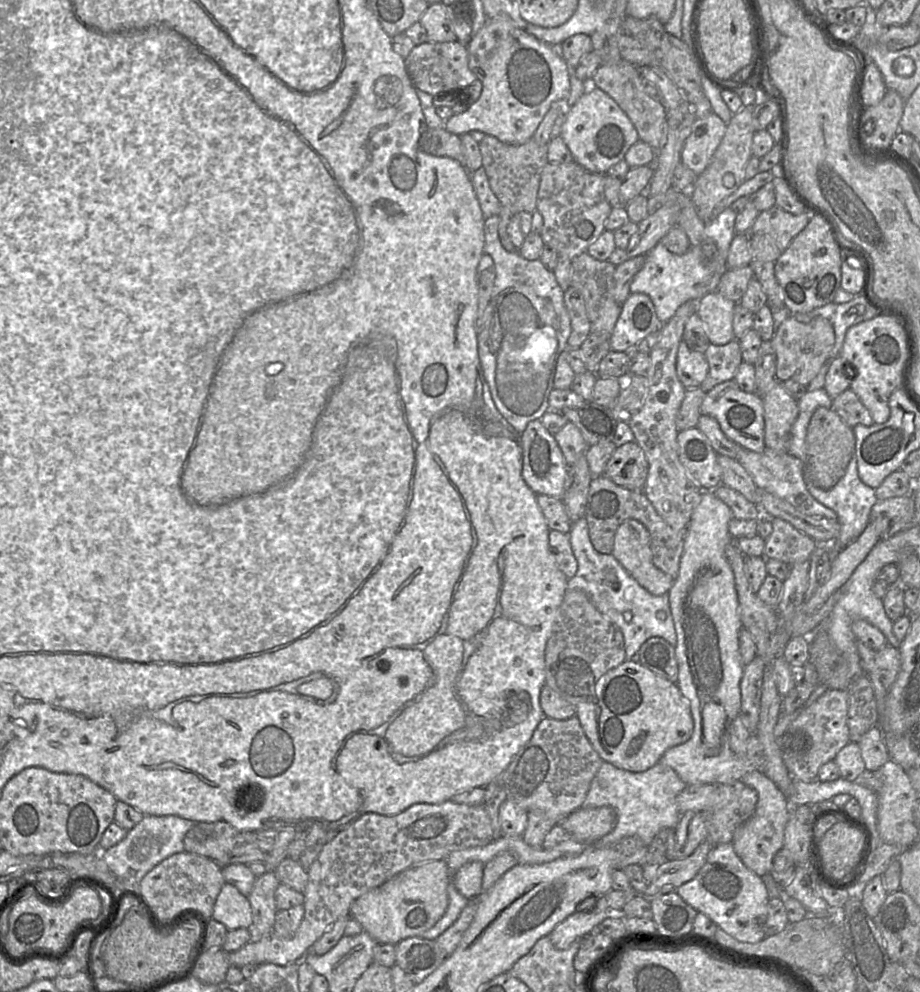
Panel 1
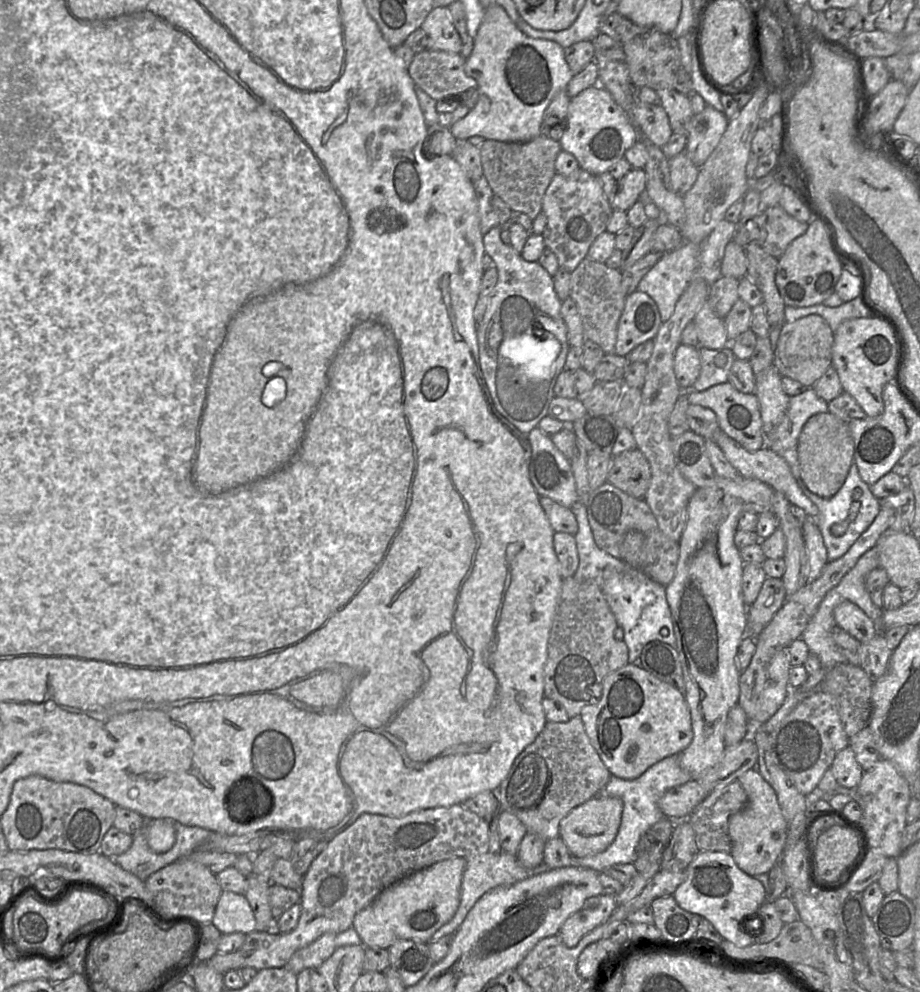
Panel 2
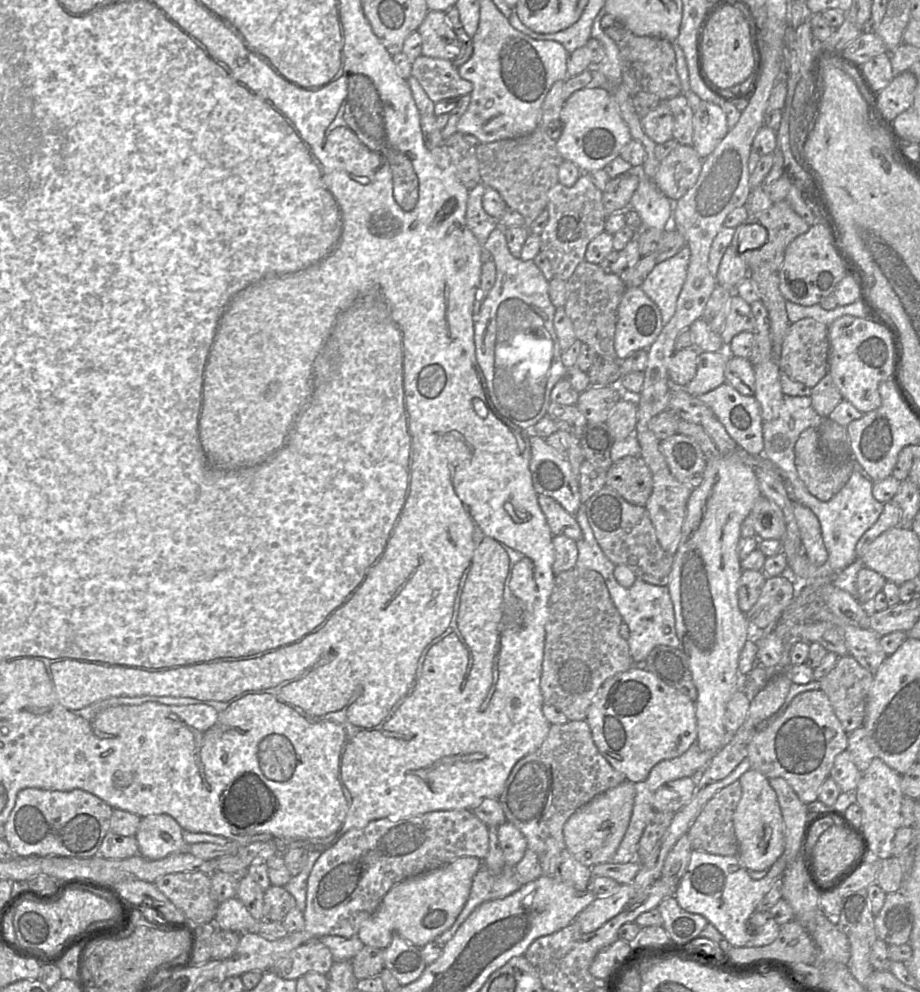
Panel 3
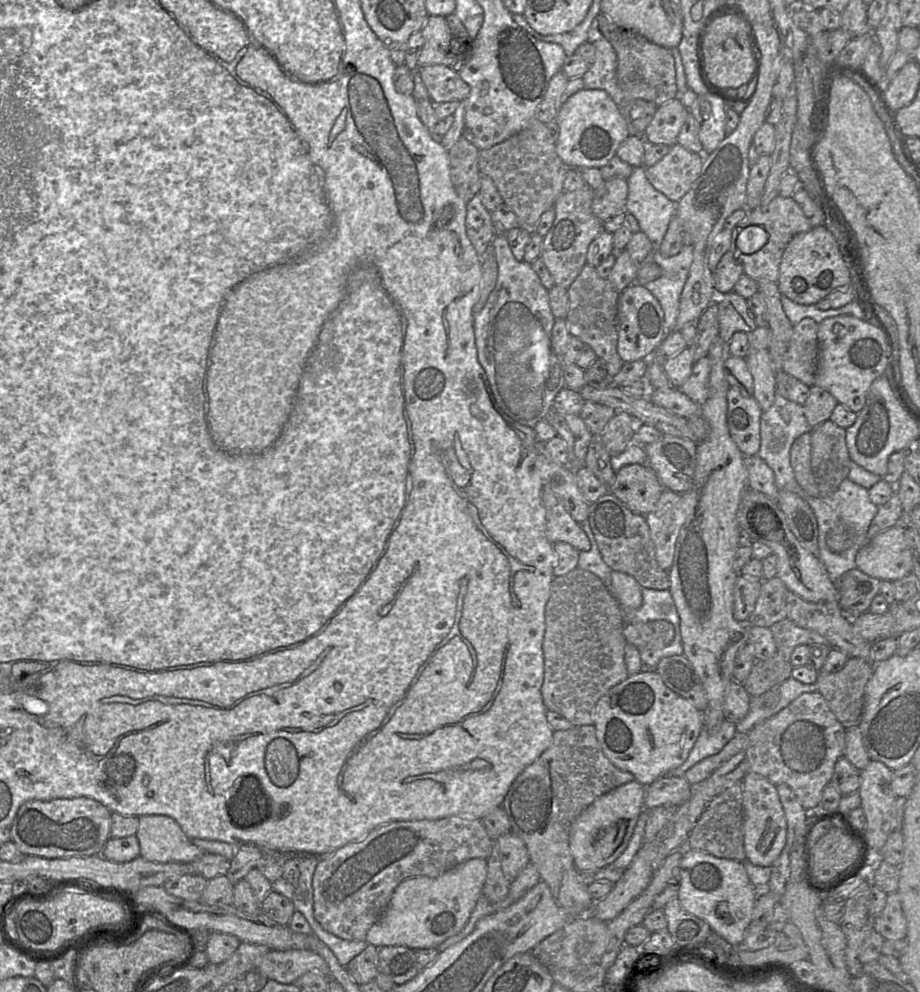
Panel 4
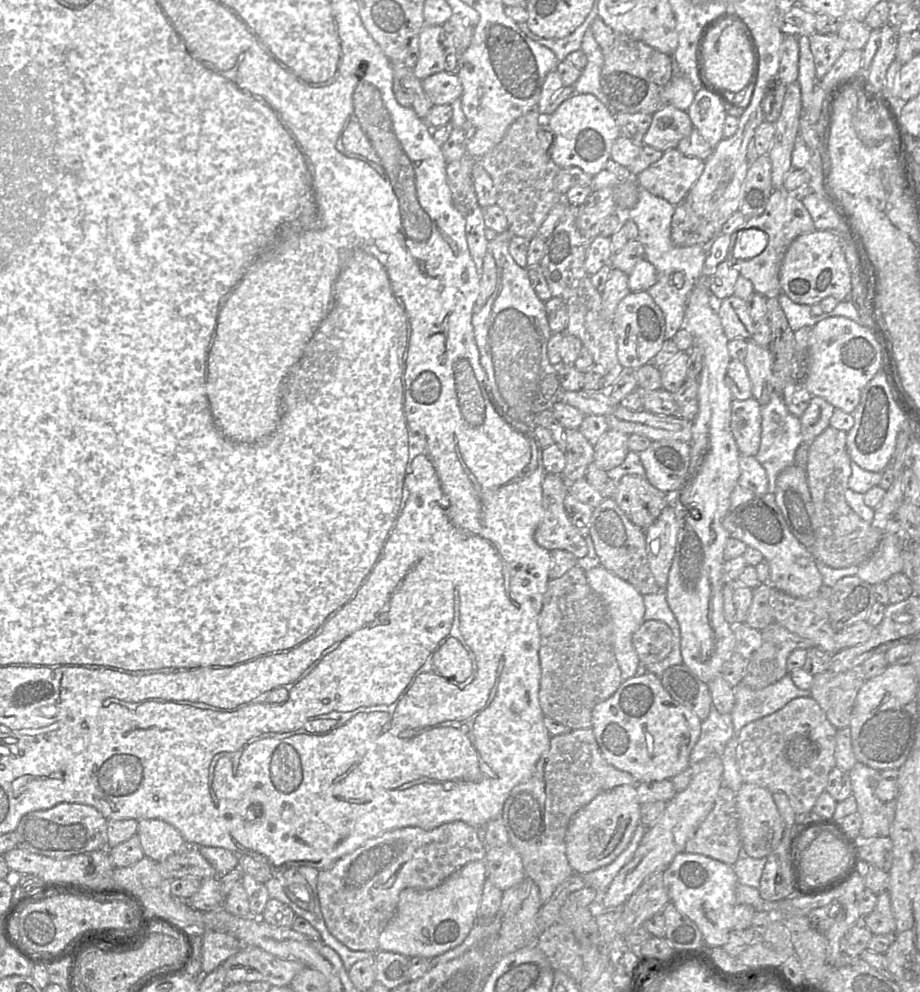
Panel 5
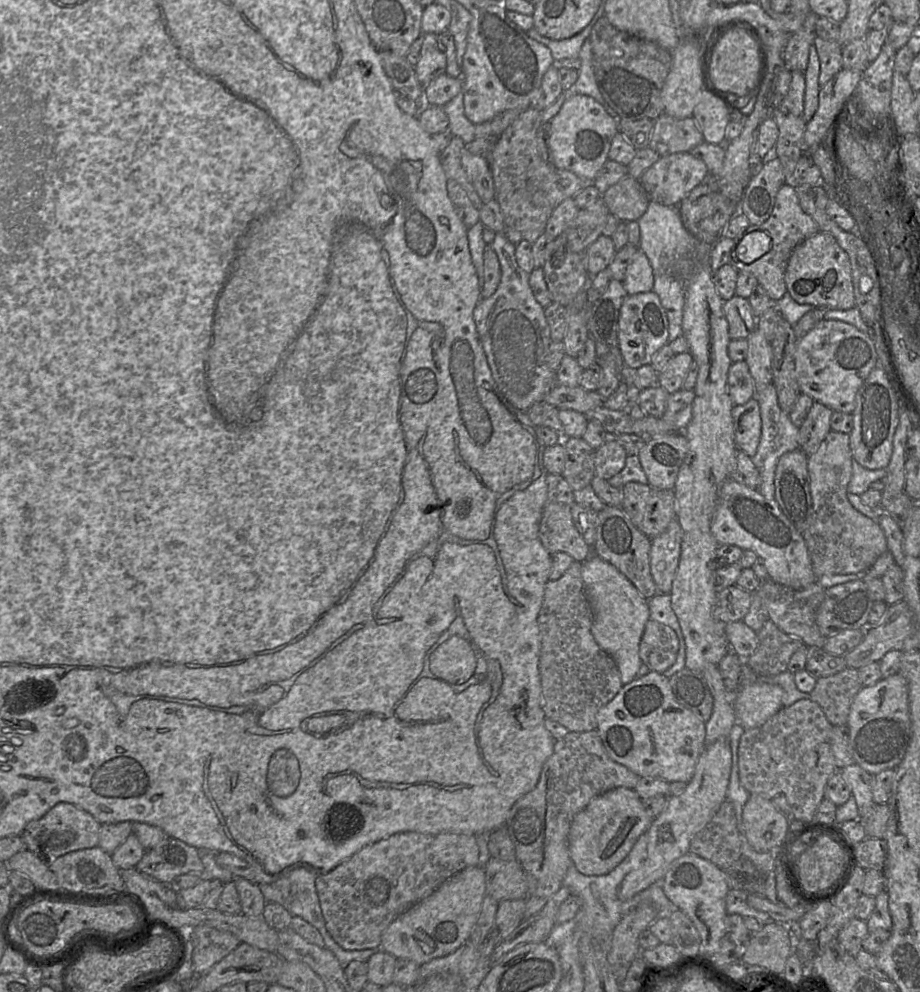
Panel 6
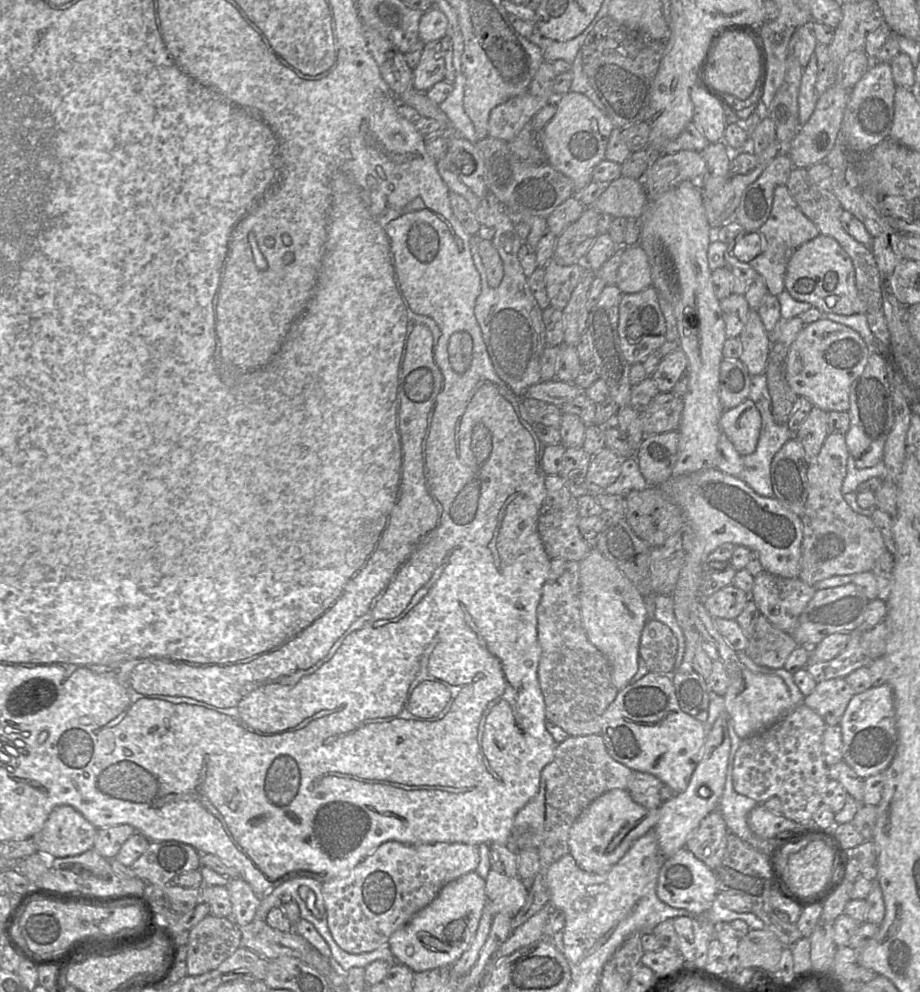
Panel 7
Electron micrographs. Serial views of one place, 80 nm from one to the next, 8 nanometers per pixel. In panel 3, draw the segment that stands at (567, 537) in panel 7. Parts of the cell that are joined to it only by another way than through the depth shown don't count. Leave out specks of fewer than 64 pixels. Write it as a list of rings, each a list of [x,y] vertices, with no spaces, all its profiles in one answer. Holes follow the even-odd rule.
[[[539,495],[538,502],[554,536],[563,535],[575,541],[582,538],[582,530],[575,515],[568,513],[551,497]]]

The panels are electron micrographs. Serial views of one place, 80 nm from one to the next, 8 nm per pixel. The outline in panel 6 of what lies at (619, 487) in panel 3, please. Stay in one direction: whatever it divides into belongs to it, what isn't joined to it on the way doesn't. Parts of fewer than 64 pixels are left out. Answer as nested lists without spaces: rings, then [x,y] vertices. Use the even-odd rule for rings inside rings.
[[[628,482],[622,487],[621,509],[634,526],[651,540],[663,533],[676,519],[673,490],[661,490],[649,484]]]

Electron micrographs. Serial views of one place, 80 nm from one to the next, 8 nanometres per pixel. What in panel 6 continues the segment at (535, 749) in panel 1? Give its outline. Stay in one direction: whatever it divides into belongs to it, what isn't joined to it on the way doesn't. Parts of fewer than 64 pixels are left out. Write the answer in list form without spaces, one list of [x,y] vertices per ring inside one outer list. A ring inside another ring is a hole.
[[[596,730],[568,732],[563,738],[555,741],[554,751],[544,763],[536,787],[514,803],[503,826],[513,842],[516,860],[525,872],[533,875],[537,881],[535,892],[526,898],[525,918],[538,913],[562,887],[563,880],[571,864],[568,836],[573,818],[594,797],[618,787],[634,789],[639,782],[639,778],[631,770],[616,763],[608,756]]]

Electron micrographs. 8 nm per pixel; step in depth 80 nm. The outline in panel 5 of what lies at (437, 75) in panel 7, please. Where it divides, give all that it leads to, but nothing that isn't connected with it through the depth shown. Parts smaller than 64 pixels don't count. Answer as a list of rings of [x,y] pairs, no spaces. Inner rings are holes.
[[[425,25],[419,33],[419,57],[414,75],[419,80],[445,71],[446,57],[444,48],[440,42],[441,25]]]

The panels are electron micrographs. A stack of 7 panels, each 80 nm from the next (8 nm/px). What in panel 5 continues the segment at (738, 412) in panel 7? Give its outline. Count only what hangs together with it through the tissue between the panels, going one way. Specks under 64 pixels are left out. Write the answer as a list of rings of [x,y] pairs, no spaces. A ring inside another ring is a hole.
[[[753,397],[731,402],[731,431],[740,454],[756,456],[761,444],[761,405]]]

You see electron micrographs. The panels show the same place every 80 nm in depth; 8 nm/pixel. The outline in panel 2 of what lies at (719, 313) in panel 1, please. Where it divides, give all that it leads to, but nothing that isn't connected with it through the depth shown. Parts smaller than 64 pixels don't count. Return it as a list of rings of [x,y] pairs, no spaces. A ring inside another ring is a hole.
[[[707,302],[701,307],[694,318],[701,347],[722,349],[728,341],[723,318],[720,318]]]

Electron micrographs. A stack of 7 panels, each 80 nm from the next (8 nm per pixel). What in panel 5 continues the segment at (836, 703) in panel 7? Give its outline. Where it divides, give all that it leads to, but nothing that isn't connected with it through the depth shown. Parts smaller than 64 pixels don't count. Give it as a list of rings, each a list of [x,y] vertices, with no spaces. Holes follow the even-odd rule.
[[[861,665],[845,672],[826,671],[814,675],[810,697],[823,709],[827,719],[836,729],[849,727],[851,715],[859,690],[866,682],[866,677]]]

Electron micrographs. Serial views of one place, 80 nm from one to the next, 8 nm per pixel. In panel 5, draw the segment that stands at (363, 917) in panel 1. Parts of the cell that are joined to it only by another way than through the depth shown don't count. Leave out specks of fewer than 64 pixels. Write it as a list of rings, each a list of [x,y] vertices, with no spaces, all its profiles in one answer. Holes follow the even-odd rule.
[[[484,860],[472,861],[433,889],[403,890],[394,916],[379,935],[378,951],[431,959],[460,945],[477,922],[486,878],[487,867]]]

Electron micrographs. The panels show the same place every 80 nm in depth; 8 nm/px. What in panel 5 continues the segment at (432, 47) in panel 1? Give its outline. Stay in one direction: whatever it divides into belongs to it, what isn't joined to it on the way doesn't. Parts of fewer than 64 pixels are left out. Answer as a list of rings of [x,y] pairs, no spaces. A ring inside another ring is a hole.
[[[447,71],[425,78],[422,80],[422,87],[432,105],[451,105],[463,93],[458,76]]]

